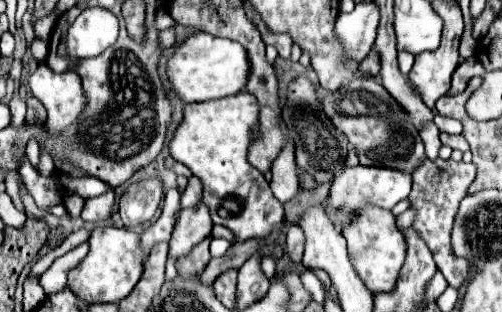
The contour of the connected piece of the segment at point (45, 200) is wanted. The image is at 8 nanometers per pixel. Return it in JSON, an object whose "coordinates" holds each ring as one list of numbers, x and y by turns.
{"coordinates":[[25,160,25,164,19,168,19,174,21,174,23,186,27,188,27,192,33,196,33,200,37,202,37,206,39,206,43,212,49,212,49,208,51,208,53,204,63,202,63,196,61,196,61,192,57,190,55,180,41,176,41,174,29,164,29,160]]}

